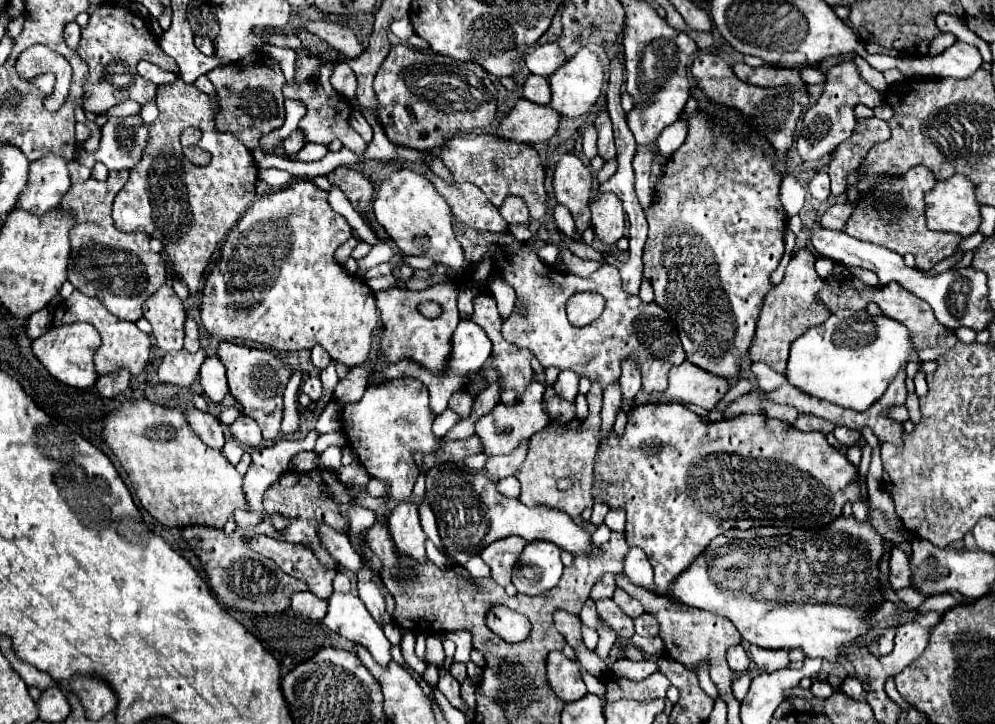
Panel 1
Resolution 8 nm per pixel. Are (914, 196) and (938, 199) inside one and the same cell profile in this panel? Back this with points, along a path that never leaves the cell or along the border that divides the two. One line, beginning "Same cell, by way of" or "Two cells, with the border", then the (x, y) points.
Two cells, with the border (938, 181), (934, 185), (934, 190), (930, 191), (930, 194), (926, 195), (925, 198), (926, 223), (934, 231), (959, 233), (963, 238)

